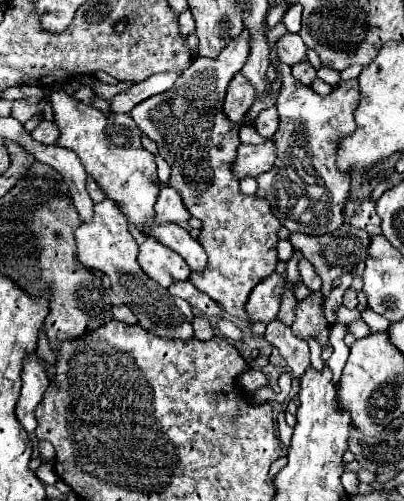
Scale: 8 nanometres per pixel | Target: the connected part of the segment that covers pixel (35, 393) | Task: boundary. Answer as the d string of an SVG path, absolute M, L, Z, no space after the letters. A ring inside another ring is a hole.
M32 354L22 370L22 394L18 398L16 404L16 418L22 424L22 428L30 434L30 438L34 438L34 430L36 430L36 406L42 402L42 396L48 388L48 376L44 372L44 362Z

